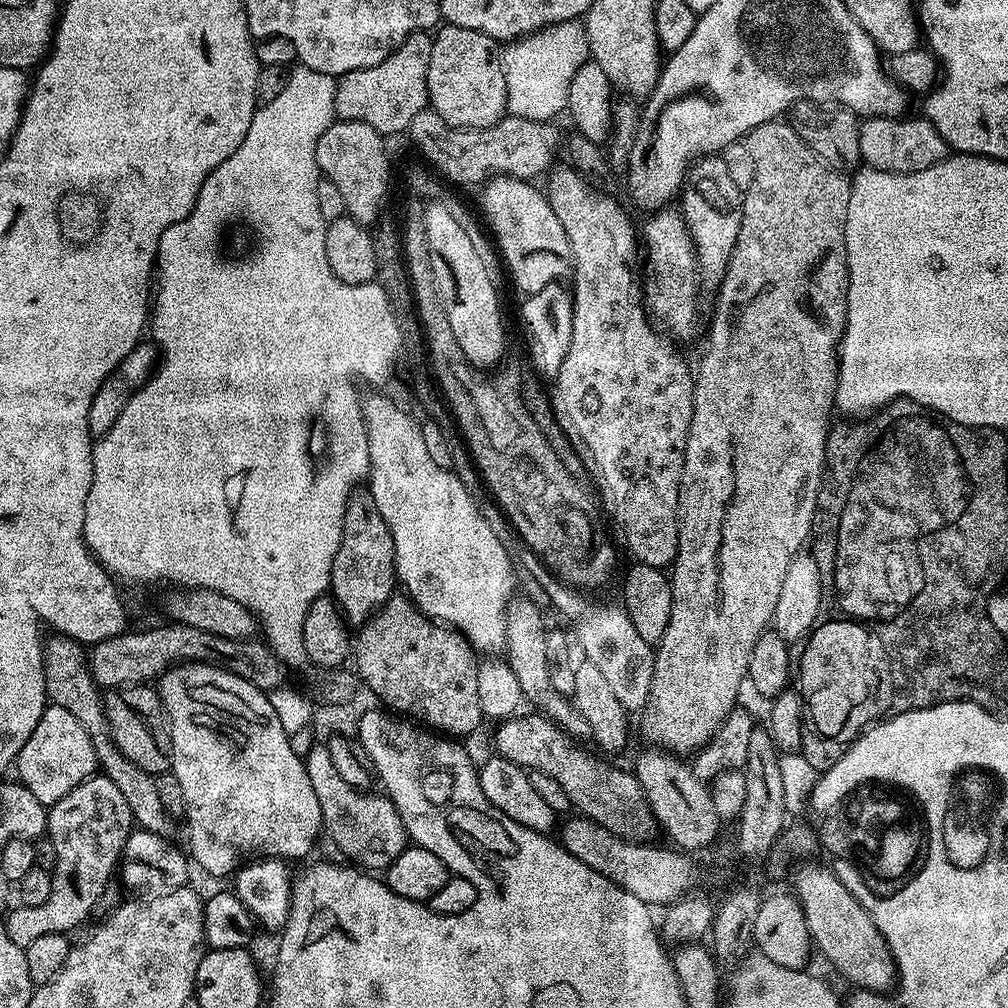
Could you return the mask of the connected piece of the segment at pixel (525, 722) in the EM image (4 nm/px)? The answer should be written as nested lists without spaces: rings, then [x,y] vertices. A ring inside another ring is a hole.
[[[517,714],[497,723],[494,732],[495,755],[514,762],[528,772],[550,774],[554,782],[562,785],[562,790],[570,797],[573,809],[579,815],[587,816],[595,824],[610,830],[615,836],[631,838],[640,842],[651,828],[657,827],[656,817],[644,800],[642,786],[631,771],[611,768],[600,764],[590,753],[579,748],[577,741],[546,716]]]

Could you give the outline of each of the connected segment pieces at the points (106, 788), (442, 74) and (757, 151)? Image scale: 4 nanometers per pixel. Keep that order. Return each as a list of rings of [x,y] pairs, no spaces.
[[[103,774],[91,776],[86,782],[74,786],[74,790],[70,790],[70,794],[66,794],[66,798],[51,805],[48,808],[46,836],[54,844],[57,864],[52,872],[50,898],[42,906],[16,906],[16,909],[12,908],[7,913],[9,916],[3,923],[6,926],[6,932],[14,941],[14,946],[25,949],[30,946],[30,942],[42,938],[42,934],[51,932],[68,934],[71,933],[71,928],[78,927],[95,910],[96,903],[98,905],[101,903],[102,897],[109,887],[108,879],[117,871],[124,853],[124,846],[133,831],[132,811],[130,806],[126,806],[126,798],[122,798],[122,790],[118,790],[118,786],[114,786],[114,782],[109,776]]]
[[[453,24],[437,27],[430,50],[428,103],[431,111],[437,112],[452,128],[489,128],[503,120],[508,112],[508,95],[497,40]]]
[[[779,119],[766,122],[762,126],[752,128],[746,137],[748,152],[752,155],[752,185],[746,188],[742,199],[744,209],[742,210],[742,226],[738,230],[738,238],[734,242],[734,250],[730,254],[728,268],[724,272],[724,278],[718,285],[720,293],[716,296],[716,309],[712,312],[712,321],[708,324],[708,341],[704,344],[704,353],[700,356],[700,361],[694,364],[694,410],[690,418],[690,430],[688,431],[688,441],[686,442],[686,454],[684,455],[684,469],[680,479],[680,510],[678,513],[678,523],[680,533],[678,534],[678,546],[676,547],[676,559],[670,568],[670,579],[672,581],[672,609],[670,610],[670,622],[662,634],[659,644],[655,645],[656,661],[654,662],[654,678],[650,682],[650,694],[648,700],[644,703],[640,724],[644,727],[644,736],[648,739],[647,743],[652,746],[659,746],[673,754],[695,753],[704,747],[711,740],[712,736],[718,730],[718,726],[727,718],[733,708],[737,707],[738,700],[736,695],[740,692],[740,687],[745,687],[746,677],[748,675],[748,663],[750,662],[750,650],[754,648],[754,642],[760,637],[760,633],[765,631],[771,625],[774,606],[778,606],[778,594],[782,590],[782,581],[786,579],[786,566],[805,547],[812,530],[812,519],[816,513],[816,499],[820,493],[820,481],[824,475],[825,449],[828,446],[828,434],[830,423],[828,424],[828,415],[833,415],[834,401],[836,399],[836,371],[840,368],[838,359],[838,349],[840,347],[840,337],[844,335],[844,323],[848,320],[848,255],[846,254],[846,242],[844,241],[844,231],[846,230],[846,218],[848,217],[848,207],[850,206],[850,190],[852,189],[851,179],[845,173],[839,172],[837,168],[831,168],[798,134],[792,129],[791,123],[781,122]]]

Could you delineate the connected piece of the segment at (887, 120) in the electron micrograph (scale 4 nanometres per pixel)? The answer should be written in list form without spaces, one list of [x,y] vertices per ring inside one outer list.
[[[870,116],[860,126],[860,158],[867,167],[894,174],[910,174],[930,170],[938,162],[947,160],[950,149],[946,138],[934,130],[929,120],[904,120],[895,116]]]

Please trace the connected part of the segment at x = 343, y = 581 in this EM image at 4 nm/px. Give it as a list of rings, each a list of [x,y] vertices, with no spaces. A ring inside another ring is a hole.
[[[357,491],[346,506],[342,542],[338,546],[338,554],[334,554],[330,595],[349,625],[363,626],[379,612],[397,588],[394,538],[390,538],[390,530],[386,522],[382,522],[378,506],[374,506],[371,491]]]

